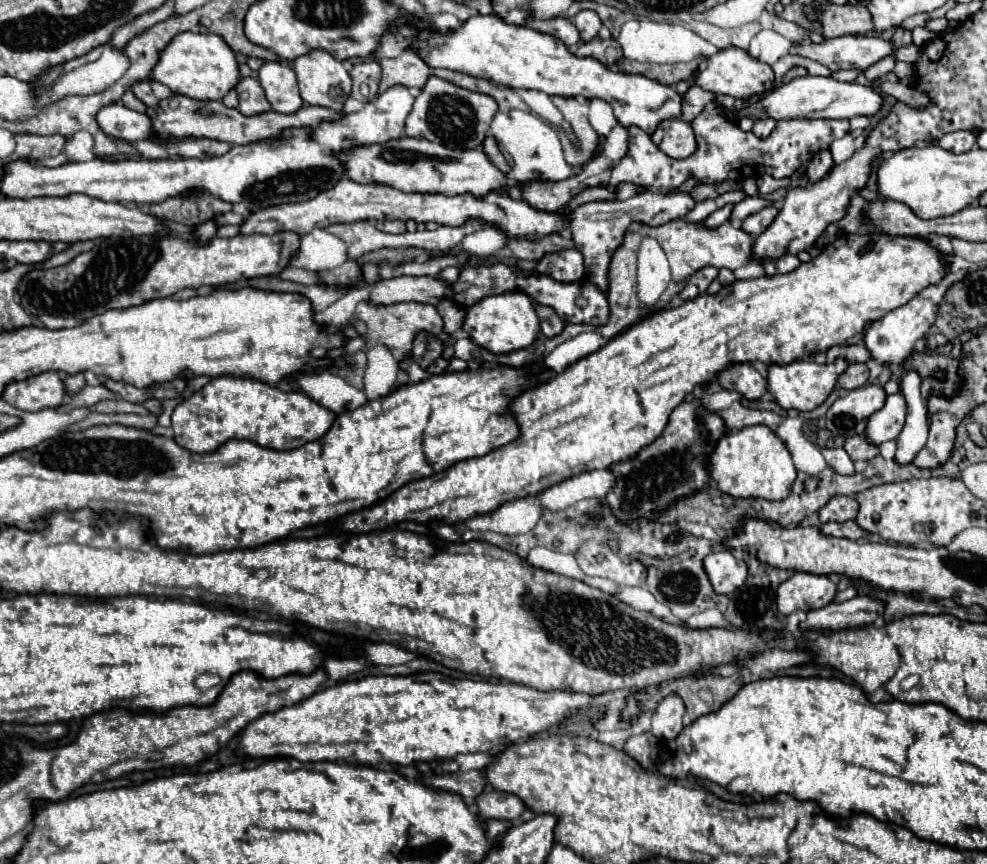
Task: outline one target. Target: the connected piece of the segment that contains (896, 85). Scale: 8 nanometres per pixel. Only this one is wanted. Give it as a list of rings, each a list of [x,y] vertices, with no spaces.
[[[874,80],[874,84],[878,84],[878,90],[886,96],[894,96],[896,100],[908,102],[910,106],[924,106],[924,98],[920,98],[920,94],[916,94],[916,90],[912,90],[910,86],[904,86],[902,82]]]

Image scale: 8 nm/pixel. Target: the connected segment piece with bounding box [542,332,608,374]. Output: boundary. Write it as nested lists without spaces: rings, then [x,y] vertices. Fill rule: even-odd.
[[[584,332],[578,334],[572,340],[562,342],[556,350],[552,350],[548,356],[542,358],[542,364],[546,368],[546,372],[550,370],[552,374],[562,374],[570,364],[578,362],[580,358],[600,350],[600,346],[604,346],[608,340],[598,334],[598,332]]]

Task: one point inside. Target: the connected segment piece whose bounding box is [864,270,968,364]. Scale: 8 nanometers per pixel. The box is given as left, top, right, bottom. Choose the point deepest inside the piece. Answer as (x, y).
(890, 339)

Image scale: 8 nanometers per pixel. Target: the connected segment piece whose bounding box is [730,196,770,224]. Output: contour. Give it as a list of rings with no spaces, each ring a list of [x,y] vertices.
[[[746,196],[746,198],[744,198],[740,204],[736,204],[736,206],[734,206],[730,220],[732,220],[734,224],[738,224],[738,222],[742,222],[744,218],[748,218],[748,216],[752,216],[752,214],[760,212],[760,210],[762,210],[766,204],[770,204],[770,202],[766,202],[766,200],[762,200],[762,198]]]

